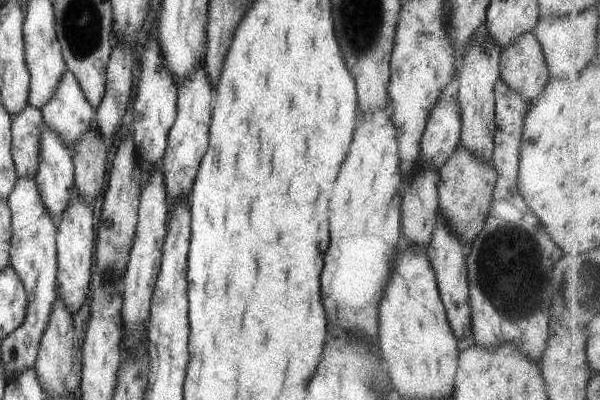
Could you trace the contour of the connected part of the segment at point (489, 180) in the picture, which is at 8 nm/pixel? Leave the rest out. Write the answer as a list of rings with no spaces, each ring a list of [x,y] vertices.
[[[461,145],[456,148],[454,155],[440,167],[438,211],[446,221],[449,221],[452,231],[464,241],[467,248],[484,227],[496,180],[497,173],[493,163],[476,159],[476,155],[472,155]]]

